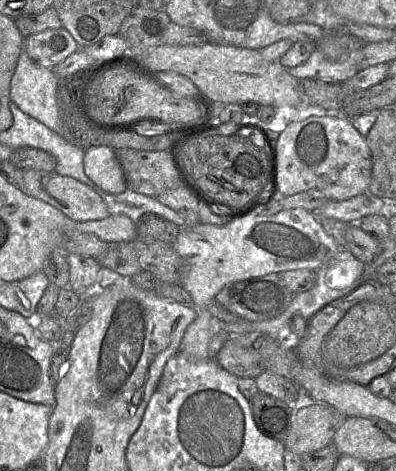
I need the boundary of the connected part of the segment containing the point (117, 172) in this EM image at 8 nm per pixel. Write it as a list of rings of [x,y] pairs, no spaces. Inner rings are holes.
[[[94,146],[84,151],[84,170],[102,190],[118,195],[128,187],[116,151],[109,146]]]

